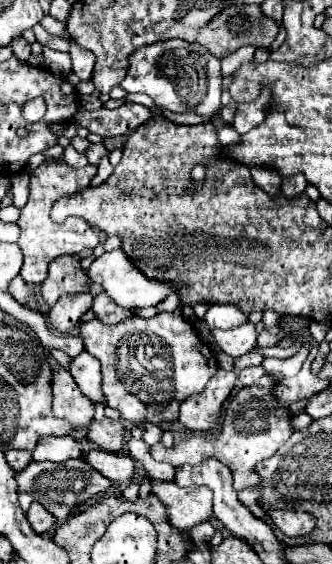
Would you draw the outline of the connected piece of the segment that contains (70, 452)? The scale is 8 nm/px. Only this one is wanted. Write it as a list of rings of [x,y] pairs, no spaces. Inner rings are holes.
[[[69,435],[63,437],[41,437],[35,451],[33,451],[33,461],[53,461],[53,463],[63,463],[67,459],[79,457],[81,455],[81,443],[75,441]]]

